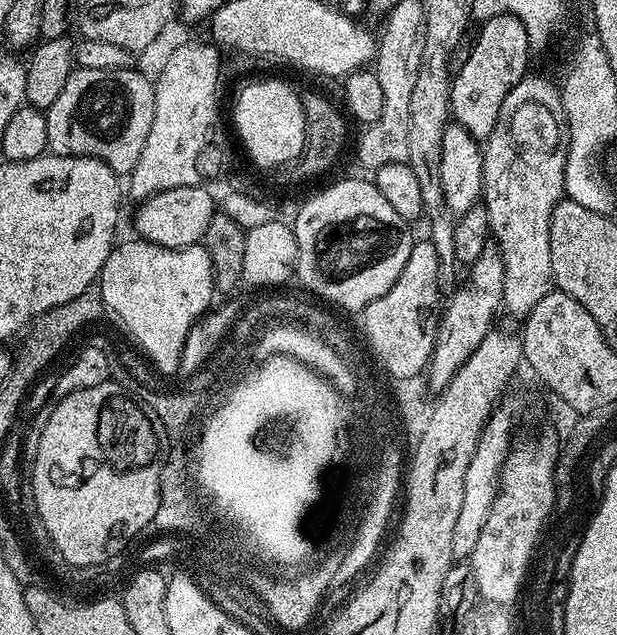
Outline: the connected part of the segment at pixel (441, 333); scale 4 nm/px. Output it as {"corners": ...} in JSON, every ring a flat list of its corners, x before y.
{"corners":[[490,240,486,244,486,248,482,248,482,256,478,256,478,260,474,260,467,267,468,275,463,275,462,281,451,291,450,297,447,299,446,307,443,309,438,329,436,332,436,343,432,349,432,359,428,361,428,369,426,371,427,389,432,392,444,390,450,380,454,380,454,376,458,372,458,368,462,368,462,364,466,364,466,360,470,356,470,352,474,352,474,348,478,348,478,344,482,344,482,340,488,331,493,329,496,318,496,310,501,309,504,293,502,292,502,284,504,283,506,270,502,264,502,252,499,245,495,241]]}

